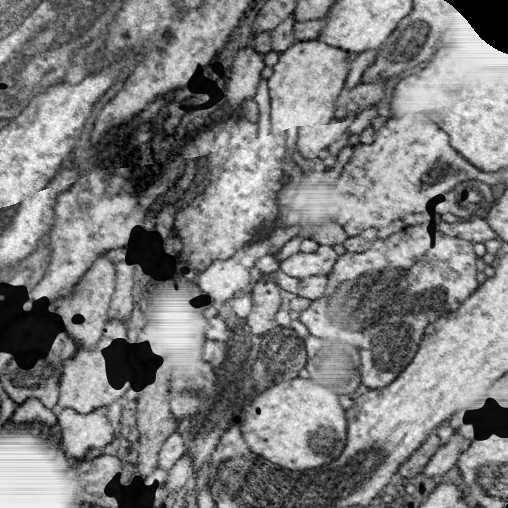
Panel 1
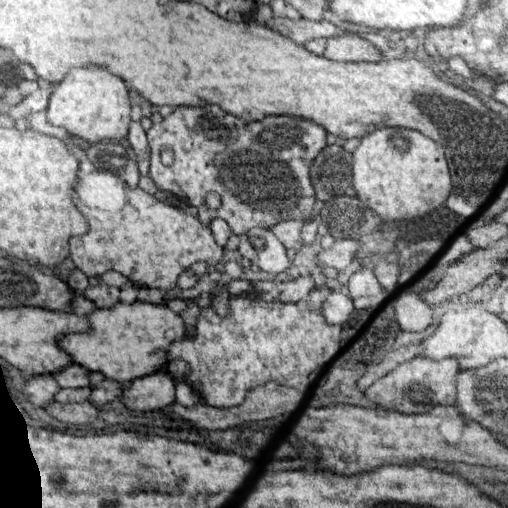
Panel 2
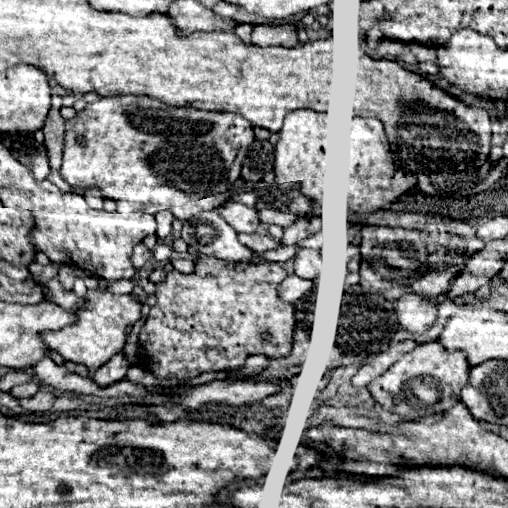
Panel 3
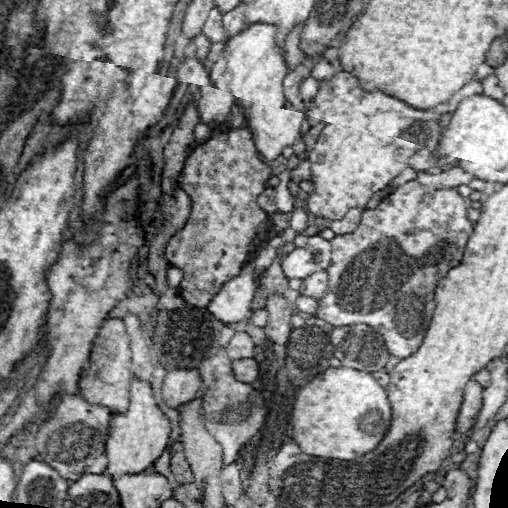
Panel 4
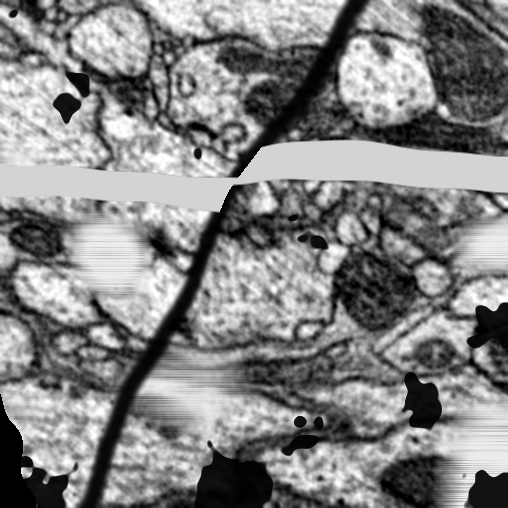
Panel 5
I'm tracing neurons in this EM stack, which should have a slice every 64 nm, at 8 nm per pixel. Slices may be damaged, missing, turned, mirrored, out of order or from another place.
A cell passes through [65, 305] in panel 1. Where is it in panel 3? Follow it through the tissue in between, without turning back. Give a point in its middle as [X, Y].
[427, 381]

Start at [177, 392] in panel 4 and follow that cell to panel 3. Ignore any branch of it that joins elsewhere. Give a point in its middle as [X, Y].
[416, 314]

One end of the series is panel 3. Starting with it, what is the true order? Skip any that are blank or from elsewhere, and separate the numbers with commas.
3, 5, 2, 4, 1

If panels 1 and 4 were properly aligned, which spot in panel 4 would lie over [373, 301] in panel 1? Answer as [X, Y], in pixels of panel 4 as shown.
[381, 274]

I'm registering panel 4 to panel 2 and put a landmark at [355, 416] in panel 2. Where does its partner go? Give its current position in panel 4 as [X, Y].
[98, 306]

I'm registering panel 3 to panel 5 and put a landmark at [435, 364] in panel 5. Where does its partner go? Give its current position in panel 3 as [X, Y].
[419, 404]

